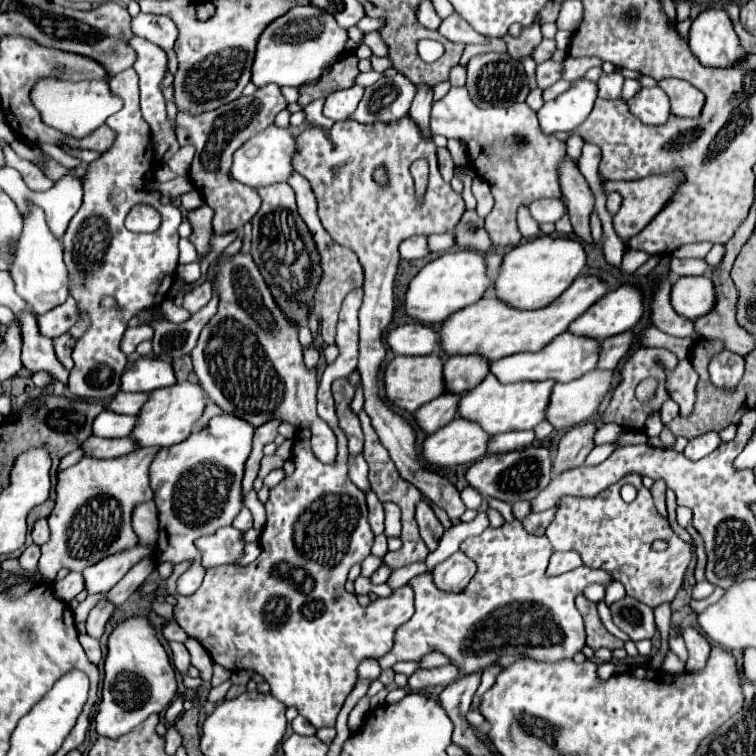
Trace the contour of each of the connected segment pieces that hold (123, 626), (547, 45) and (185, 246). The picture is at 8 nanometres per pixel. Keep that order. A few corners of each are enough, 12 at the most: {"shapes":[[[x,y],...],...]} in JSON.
{"shapes":[[[151,621],[107,641],[97,733],[117,739],[177,695]],[[543,39],[533,51],[535,63],[551,59],[555,39]],[[188,238],[179,240],[178,263],[197,261],[197,251]]]}

